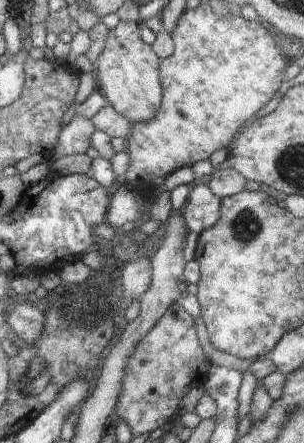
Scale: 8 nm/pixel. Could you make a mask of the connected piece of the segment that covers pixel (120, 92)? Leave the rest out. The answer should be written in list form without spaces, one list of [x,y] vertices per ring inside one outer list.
[[[119,22],[109,31],[105,49],[97,58],[95,75],[99,91],[107,98],[113,109],[125,116],[131,123],[152,120],[162,102],[160,82],[160,58],[152,46],[147,45],[140,36],[143,26],[139,23]]]

